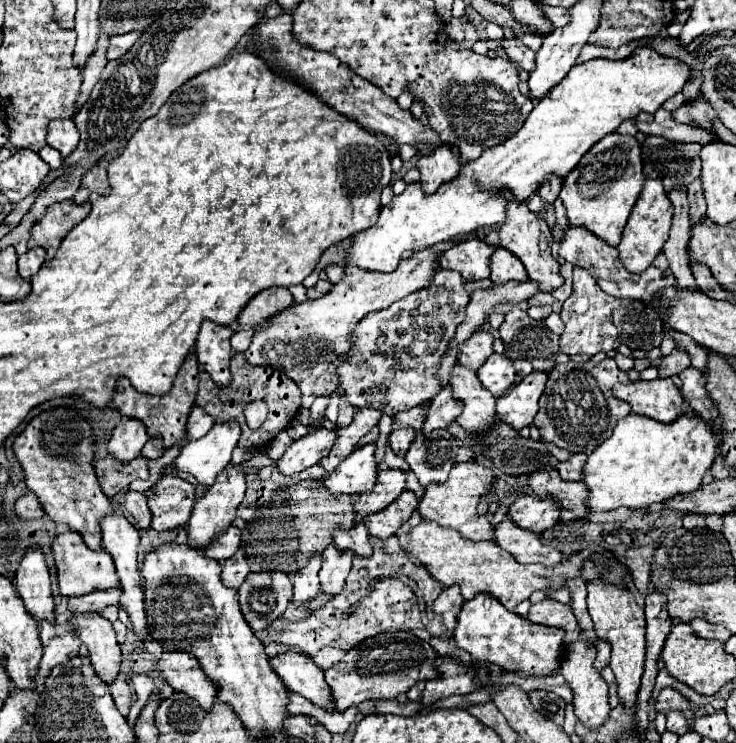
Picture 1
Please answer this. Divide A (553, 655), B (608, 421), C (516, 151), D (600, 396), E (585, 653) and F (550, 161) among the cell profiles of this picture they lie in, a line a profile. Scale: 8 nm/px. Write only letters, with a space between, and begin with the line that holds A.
A
B D
C F
E

